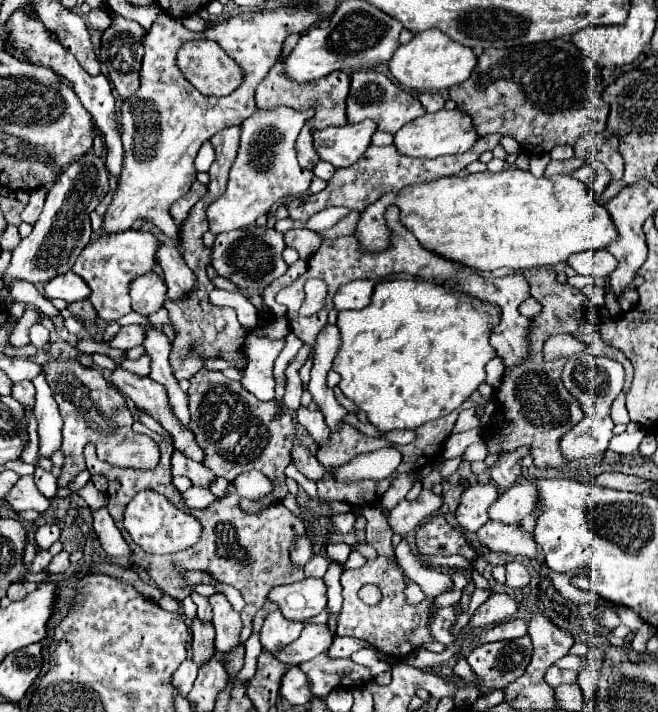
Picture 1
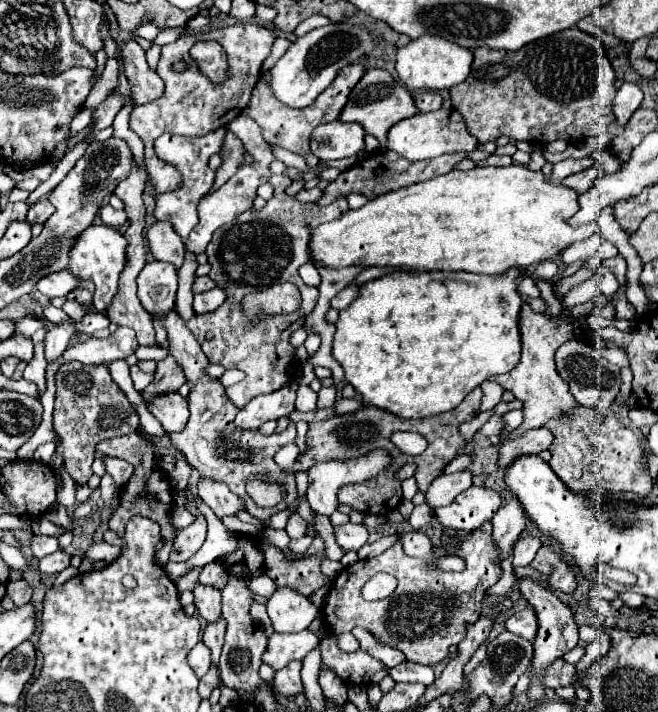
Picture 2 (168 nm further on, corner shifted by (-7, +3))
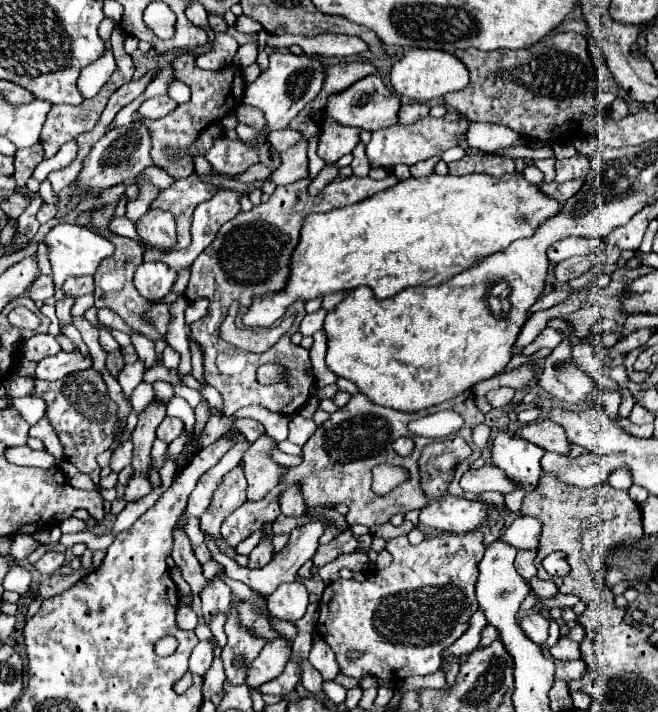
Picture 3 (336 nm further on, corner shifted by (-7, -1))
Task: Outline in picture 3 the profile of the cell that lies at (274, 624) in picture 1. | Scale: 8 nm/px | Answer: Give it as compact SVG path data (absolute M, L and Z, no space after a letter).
M283 583L269 595L267 607L269 613L281 621L299 621L309 605L309 593L301 583Z

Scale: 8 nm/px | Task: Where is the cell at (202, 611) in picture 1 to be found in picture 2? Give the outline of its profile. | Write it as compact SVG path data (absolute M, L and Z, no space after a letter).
M213 561L213 563L207 563L201 567L201 573L199 573L199 581L201 583L211 583L215 587L225 587L225 565L221 565L221 561Z

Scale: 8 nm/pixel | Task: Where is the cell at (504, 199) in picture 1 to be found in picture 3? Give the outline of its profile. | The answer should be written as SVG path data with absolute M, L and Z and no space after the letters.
M517 171L501 177L491 177L485 173L471 173L463 177L409 177L361 203L353 203L349 207L335 209L329 213L309 215L301 227L301 241L291 257L291 275L285 291L255 299L247 315L243 315L243 323L247 327L271 327L297 297L309 301L317 295L327 295L333 291L351 291L359 285L367 285L373 289L377 299L385 299L393 297L409 285L445 283L453 275L475 267L481 259L503 251L505 247L509 247L511 241L531 237L535 229L545 219L557 215L561 207L563 205L559 201L545 195L537 185L527 183L523 173Z

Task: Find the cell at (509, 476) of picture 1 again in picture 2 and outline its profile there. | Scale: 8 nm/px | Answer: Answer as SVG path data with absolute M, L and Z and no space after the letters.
M545 427L539 429L529 429L525 433L521 433L515 439L507 439L501 449L499 449L499 465L507 467L515 455L533 455L533 453L541 453L545 449L551 447L553 443L553 433Z

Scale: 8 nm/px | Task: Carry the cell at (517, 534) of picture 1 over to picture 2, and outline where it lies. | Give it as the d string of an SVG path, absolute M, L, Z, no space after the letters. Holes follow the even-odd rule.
M483 523L479 529L457 541L457 545L451 545L451 549L433 547L431 553L433 557L457 555L465 561L465 569L461 573L447 573L431 559L405 555L401 547L401 533L397 533L395 545L383 551L379 557L357 561L337 575L321 609L325 625L329 625L331 631L329 639L321 641L321 655L323 665L331 667L341 681L367 683L373 673L385 667L379 659L371 657L363 649L357 649L353 653L345 653L339 649L337 637L351 631L353 627L367 629L379 643L403 651L407 661L427 667L435 667L449 655L451 645L459 645L465 639L467 625L475 623L481 615L481 601L485 597L485 591L495 585L503 573L502 568L493 563L493 555L497 555L497 549L493 547L491 539L491 523ZM381 571L393 573L399 579L399 585L385 601L369 603L361 597L361 589L369 581L369 577Z

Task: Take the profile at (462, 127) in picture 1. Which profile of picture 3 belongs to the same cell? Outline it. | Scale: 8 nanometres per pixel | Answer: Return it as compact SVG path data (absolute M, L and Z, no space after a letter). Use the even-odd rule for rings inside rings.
M447 113L445 117L431 117L427 115L425 119L413 123L413 125L393 125L389 129L373 131L371 141L367 145L367 157L371 161L371 167L389 167L389 165L415 165L417 161L429 159L433 155L441 155L443 151L457 147L457 139L463 139L467 135L469 121L459 115L459 113ZM455 115L455 117L453 117Z

